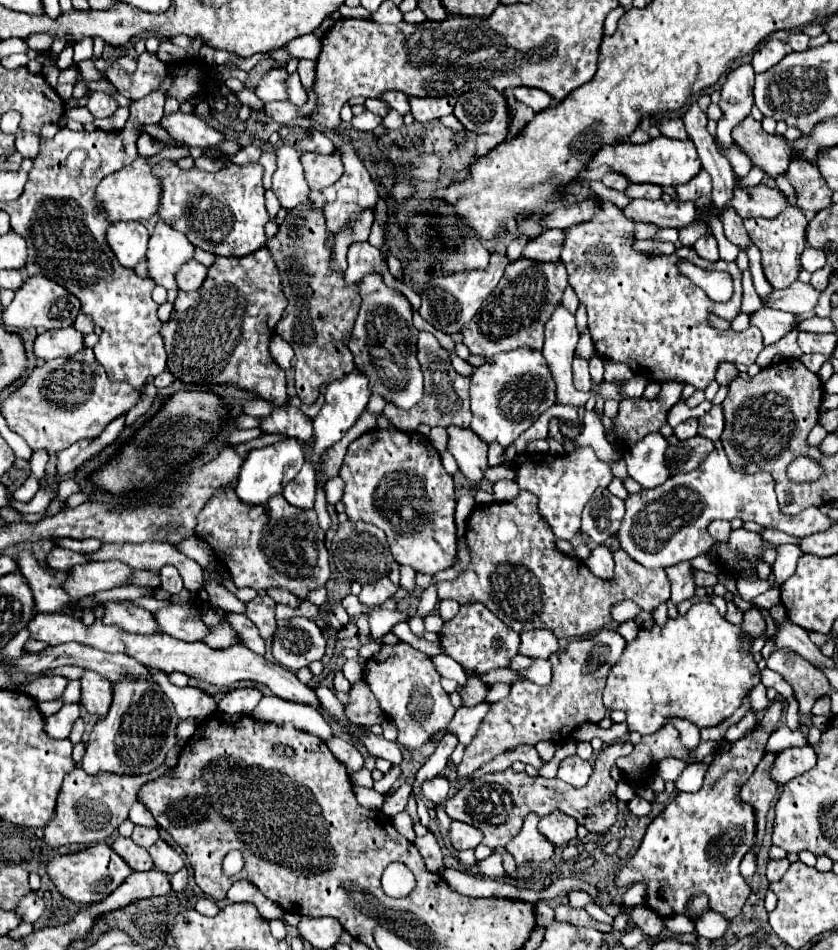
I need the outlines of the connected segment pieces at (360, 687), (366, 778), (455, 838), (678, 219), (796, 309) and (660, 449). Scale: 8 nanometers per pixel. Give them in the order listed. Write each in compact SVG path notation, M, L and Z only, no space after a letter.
M358 680L356 684L352 684L348 696L350 698L344 706L344 712L346 712L350 722L354 722L358 726L366 726L366 728L384 722L386 716L380 710L380 704L376 702L374 694L370 694L364 680Z
M360 768L358 772L354 772L354 774L350 776L350 780L352 780L354 784L358 784L358 786L366 786L366 788L372 788L372 784L374 784L372 774L370 774L368 768Z
M464 822L450 824L450 844L454 850L468 850L476 848L482 842L482 834L478 828L468 826Z
M632 200L622 208L634 222L654 224L658 228L684 228L696 220L694 202L662 202L662 200Z
M796 280L788 290L772 290L766 298L760 298L764 306L784 310L790 314L806 314L812 312L818 302L820 292L814 290L810 284L802 284Z
M658 432L646 434L644 440L636 442L636 446L624 454L628 476L642 488L654 488L666 482L666 478L670 478L670 470L664 460L666 448L668 442Z

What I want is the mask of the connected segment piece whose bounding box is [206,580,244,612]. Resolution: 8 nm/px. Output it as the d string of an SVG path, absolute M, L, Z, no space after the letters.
M212 580L212 582L206 586L206 592L208 592L212 604L216 604L216 606L220 606L220 608L226 608L226 610L234 610L234 612L244 612L242 602L240 602L232 592L228 592L222 584L218 584L216 580Z

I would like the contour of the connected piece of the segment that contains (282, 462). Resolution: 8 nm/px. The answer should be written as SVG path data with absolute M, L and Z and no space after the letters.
M284 438L270 446L250 450L238 476L238 486L236 486L238 498L246 504L264 504L270 496L280 494L282 488L300 472L304 464L304 452L300 450L300 446L302 444L296 442L296 438Z

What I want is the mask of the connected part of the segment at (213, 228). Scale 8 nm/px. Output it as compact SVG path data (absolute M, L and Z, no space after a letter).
M162 160L152 174L160 178L162 186L158 218L180 230L196 248L216 256L242 258L266 244L264 226L270 218L264 206L264 168L260 162L244 166L232 164L216 174L210 174L196 166L182 170L174 160Z

